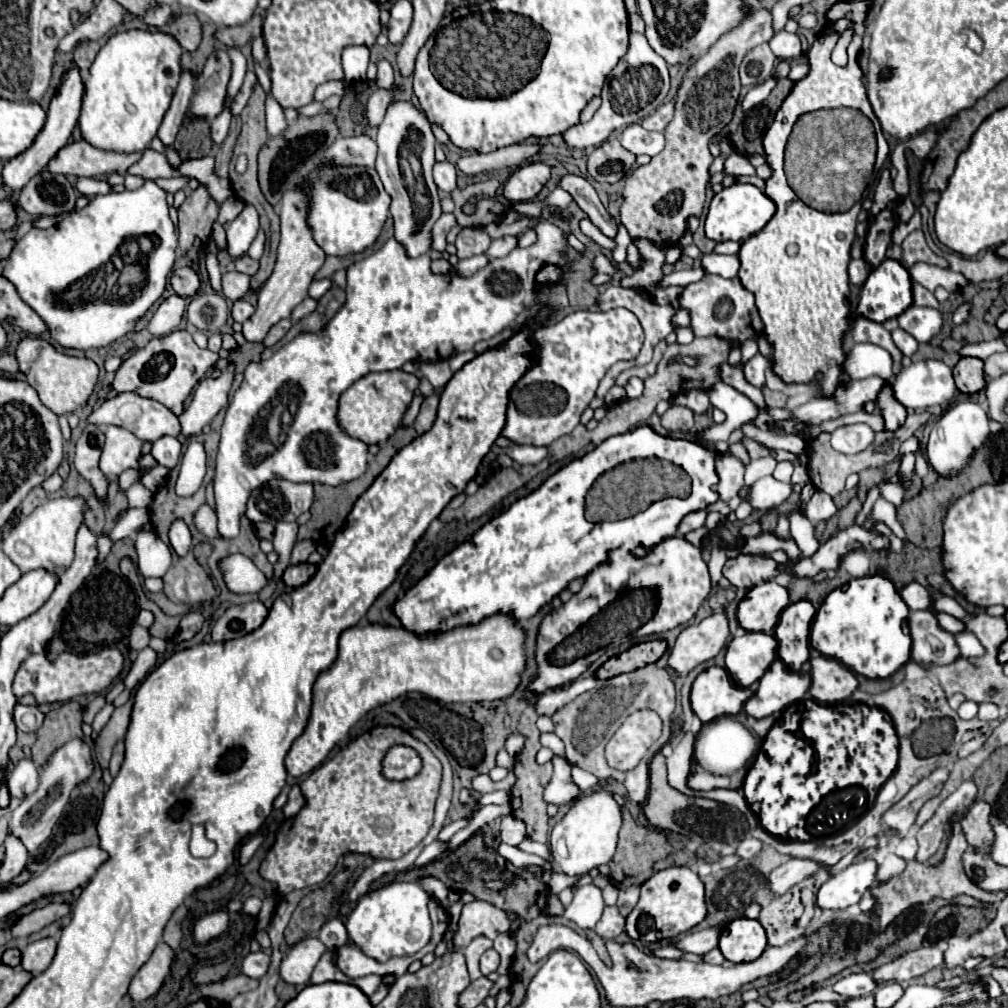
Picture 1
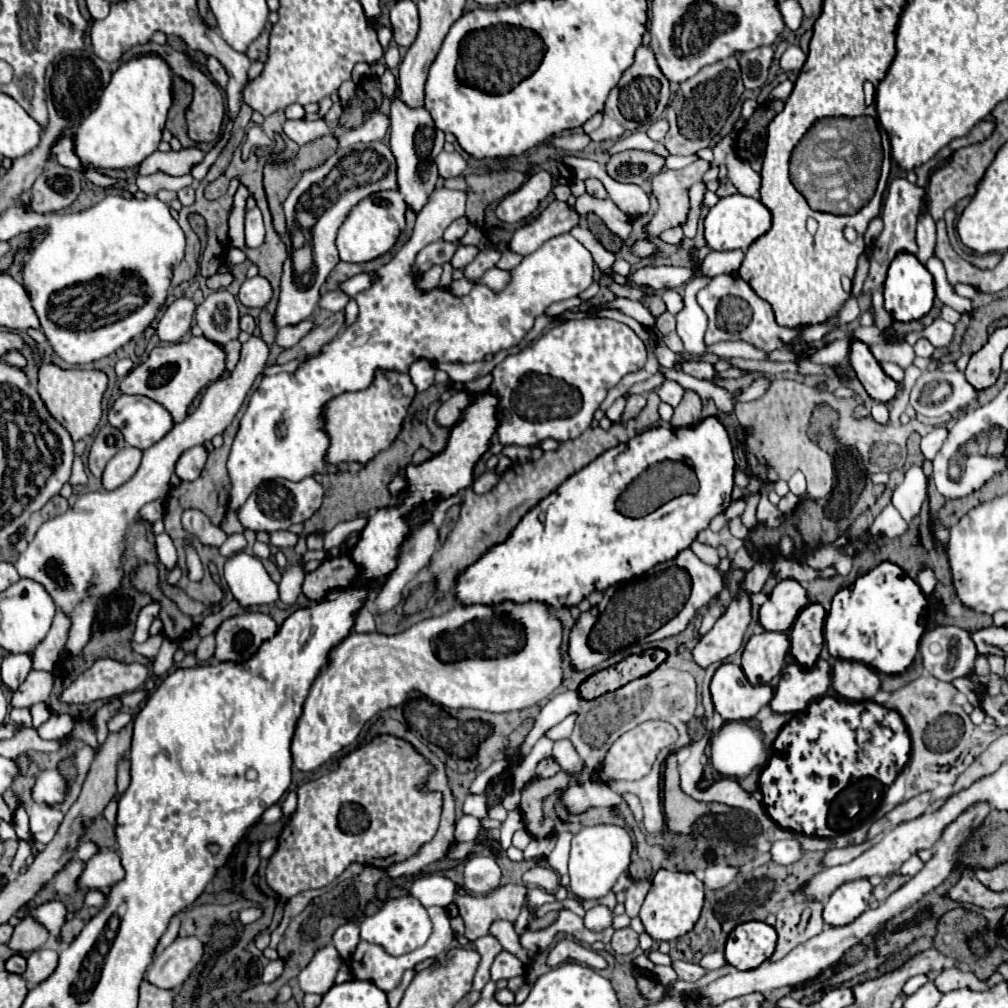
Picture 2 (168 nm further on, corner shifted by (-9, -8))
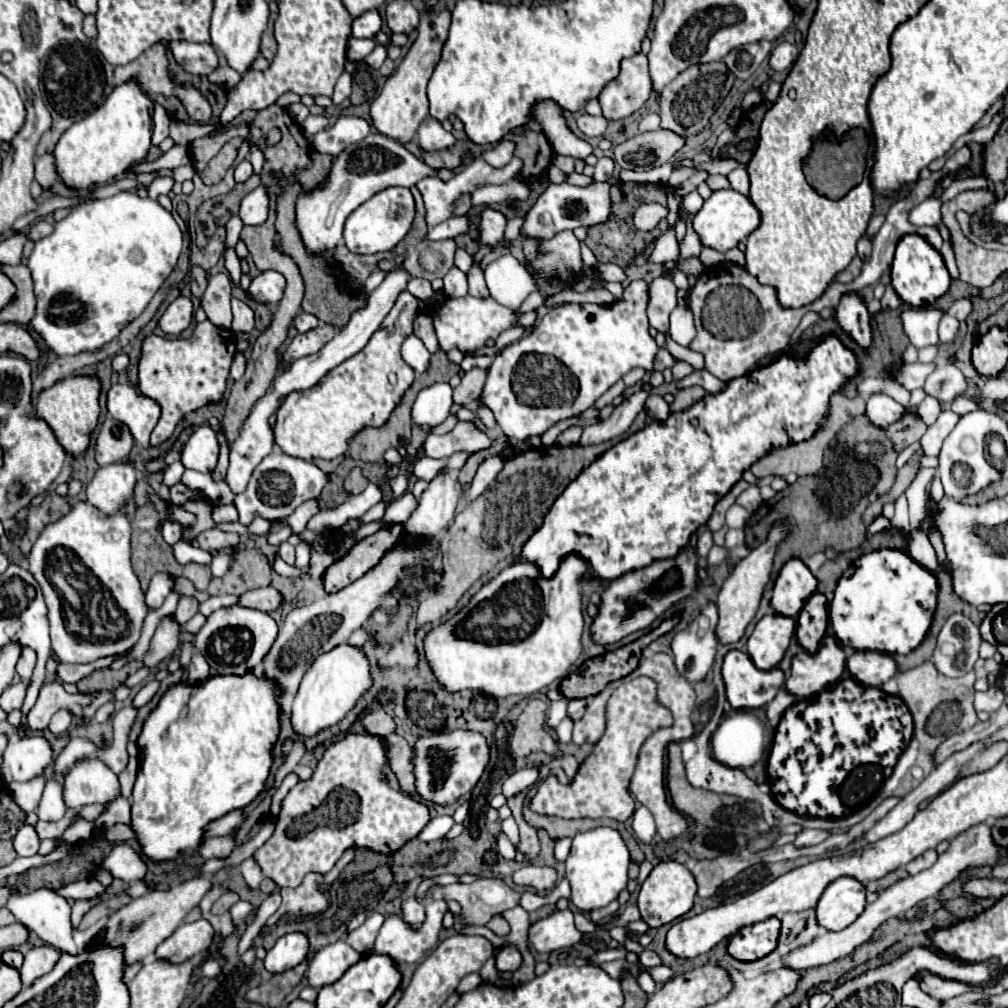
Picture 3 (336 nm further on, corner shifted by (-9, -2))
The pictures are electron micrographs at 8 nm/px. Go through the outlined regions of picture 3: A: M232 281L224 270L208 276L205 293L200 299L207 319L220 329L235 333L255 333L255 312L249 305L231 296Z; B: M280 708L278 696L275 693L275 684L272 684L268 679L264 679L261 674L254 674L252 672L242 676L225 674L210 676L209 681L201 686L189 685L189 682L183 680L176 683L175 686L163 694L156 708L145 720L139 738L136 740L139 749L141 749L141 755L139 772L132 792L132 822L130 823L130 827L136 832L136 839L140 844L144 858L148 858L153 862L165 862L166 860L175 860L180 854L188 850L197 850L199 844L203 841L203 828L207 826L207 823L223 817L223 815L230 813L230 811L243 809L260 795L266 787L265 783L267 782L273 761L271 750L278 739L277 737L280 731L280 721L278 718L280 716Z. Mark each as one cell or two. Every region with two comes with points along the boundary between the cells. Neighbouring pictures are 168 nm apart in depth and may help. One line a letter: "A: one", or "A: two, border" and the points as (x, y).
A: two, border (232, 297), (229, 302), (231, 329)
B: one

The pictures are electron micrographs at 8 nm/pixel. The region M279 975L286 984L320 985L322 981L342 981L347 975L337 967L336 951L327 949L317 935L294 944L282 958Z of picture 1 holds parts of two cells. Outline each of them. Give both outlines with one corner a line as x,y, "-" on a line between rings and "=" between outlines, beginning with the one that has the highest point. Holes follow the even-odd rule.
309,935
294,944
282,958
279,969
281,980
293,986
307,986
316,964
326,951
326,945
317,935
=
327,949
320,962
316,964
309,984
320,985
322,981
342,981
342,979
346,979
346,976
337,967
336,951

